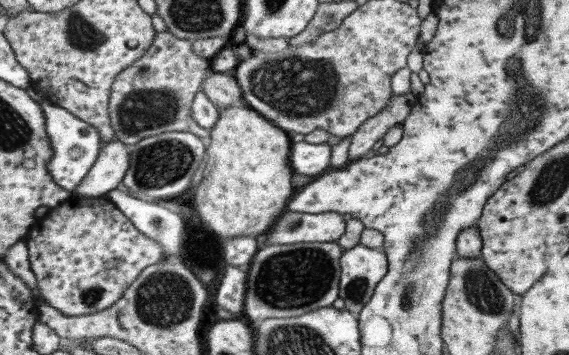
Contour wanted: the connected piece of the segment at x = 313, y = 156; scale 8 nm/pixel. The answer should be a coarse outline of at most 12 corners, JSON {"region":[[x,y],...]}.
{"region":[[292,144],[298,174],[322,175],[332,164],[330,144]]}

